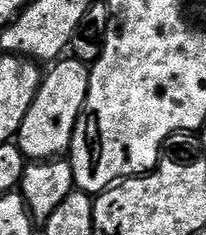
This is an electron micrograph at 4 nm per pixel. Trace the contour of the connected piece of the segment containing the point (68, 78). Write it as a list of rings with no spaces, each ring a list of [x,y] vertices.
[[[60,58],[43,73],[34,106],[22,121],[18,143],[29,161],[55,160],[63,157],[72,147],[74,130],[84,112],[84,103],[90,90],[90,68],[75,58]]]

